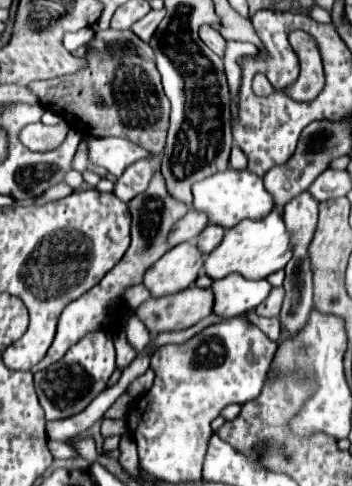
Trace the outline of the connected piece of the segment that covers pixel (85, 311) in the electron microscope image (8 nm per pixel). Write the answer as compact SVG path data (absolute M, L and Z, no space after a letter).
M160 171L154 173L148 189L144 193L140 193L136 199L128 201L128 209L130 209L130 215L132 215L132 241L130 241L130 247L128 251L124 253L124 257L106 273L106 277L94 287L90 289L90 293L84 293L82 297L78 297L76 301L72 301L64 311L62 311L62 319L58 321L58 331L56 331L56 337L54 337L54 343L52 347L48 349L46 357L32 367L32 373L40 371L40 369L46 369L48 365L56 363L58 359L64 357L64 353L74 345L78 343L86 333L94 331L94 329L114 329L114 313L112 311L118 311L120 303L124 307L124 299L122 299L122 293L126 287L130 285L138 285L142 283L142 277L144 273L170 249L168 247L168 231L170 227L182 217L186 215L188 211L188 205L170 197L168 189L166 189L166 183L164 183L164 177Z

